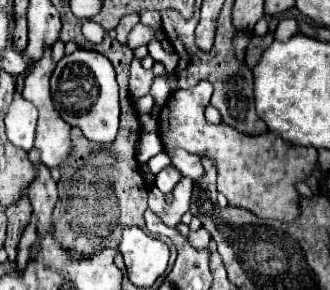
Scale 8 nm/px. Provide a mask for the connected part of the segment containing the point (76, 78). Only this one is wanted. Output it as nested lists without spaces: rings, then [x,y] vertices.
[[[77,50],[71,56],[65,56],[51,76],[51,92],[57,112],[65,122],[79,126],[87,139],[93,142],[113,142],[119,130],[119,86],[113,64],[109,64],[103,54]]]

